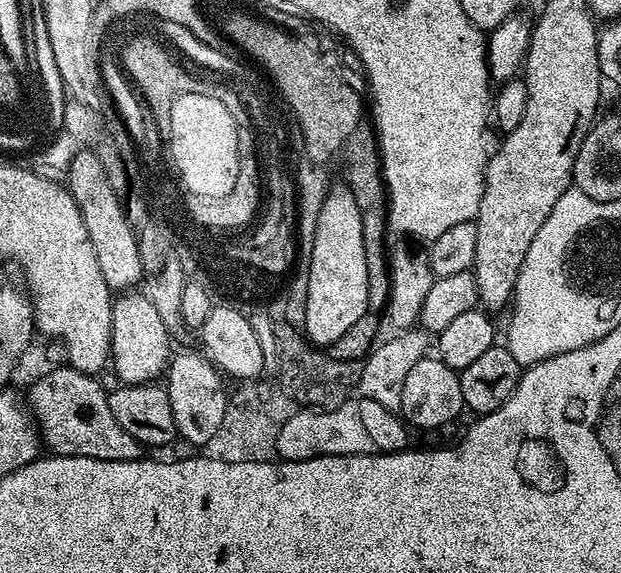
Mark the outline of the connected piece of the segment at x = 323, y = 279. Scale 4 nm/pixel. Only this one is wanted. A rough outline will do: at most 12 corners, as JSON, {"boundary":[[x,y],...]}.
{"boundary":[[332,186],[316,221],[302,330],[330,348],[369,312],[362,217]]}

